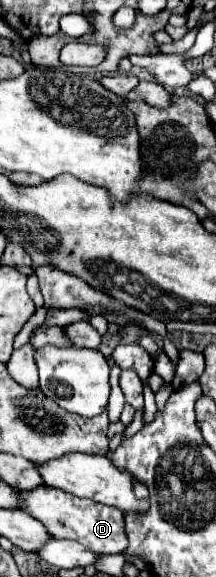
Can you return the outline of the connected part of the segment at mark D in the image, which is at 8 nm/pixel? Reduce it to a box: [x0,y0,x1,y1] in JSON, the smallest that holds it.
[16,485,128,553]

